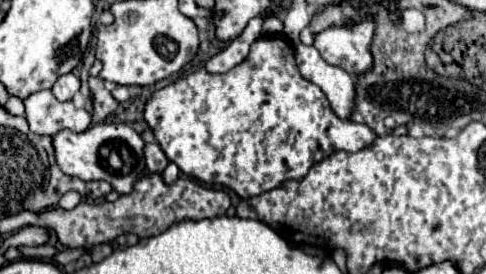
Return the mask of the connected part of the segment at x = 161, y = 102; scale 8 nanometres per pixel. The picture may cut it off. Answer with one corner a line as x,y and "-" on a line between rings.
259,37
251,45
247,59
227,73
215,75
201,67
167,87
153,91
145,101
143,117
163,153
169,161
177,163
185,175
209,185
225,185
243,199
271,191
287,179
299,181
315,163
331,155
331,151
359,151
377,137
367,125
349,119
343,121
333,113
323,91
299,75
293,47
281,37

